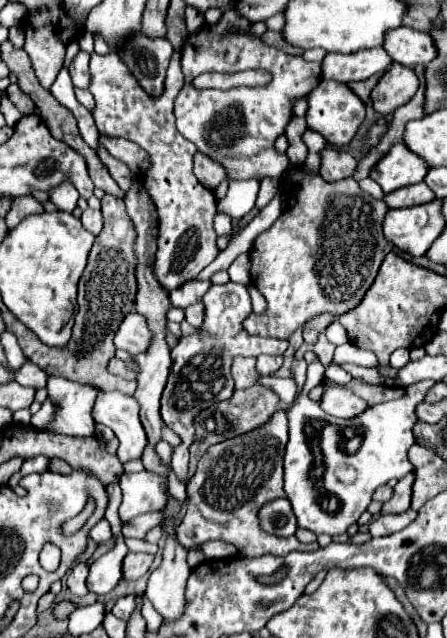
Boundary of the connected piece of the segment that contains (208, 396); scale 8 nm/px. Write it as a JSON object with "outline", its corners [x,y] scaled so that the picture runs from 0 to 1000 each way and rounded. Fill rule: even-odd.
{"outline":[[[537,444],[474,447],[465,459],[452,466],[452,475],[456,475],[452,509],[430,525],[407,528],[398,541],[385,547],[385,582],[376,588],[376,610],[367,610],[362,641],[358,641],[367,666],[385,669],[385,676],[407,685],[407,697],[389,704],[380,729],[394,748],[412,760],[421,757],[421,701],[434,688],[430,660],[452,641],[488,629],[515,625],[515,619],[523,616],[523,597],[515,588],[523,560],[577,560],[586,553],[635,556],[635,550],[644,547],[640,531],[564,528],[550,522],[541,506],[564,491],[564,475],[559,475],[555,453],[546,447]],[[385,654],[394,660],[385,660]]]}

